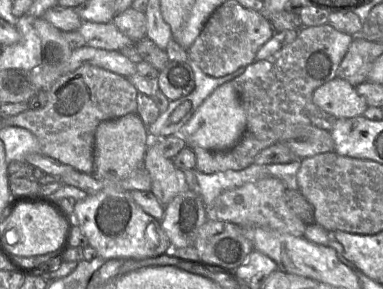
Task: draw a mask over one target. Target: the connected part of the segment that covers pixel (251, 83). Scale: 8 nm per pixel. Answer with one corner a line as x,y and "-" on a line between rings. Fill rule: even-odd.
328,24
321,25
321,26
313,26
313,27
302,27
298,31
298,35
292,43
286,45
281,50
279,50
272,56
268,57
267,59
260,60
260,61
255,60
252,64
248,65
245,68
245,71
243,74
241,74
239,77
232,80
234,88
239,95
239,98
241,100
241,103
242,103
243,108
246,113
245,132
243,133
243,135
240,138
240,140
238,141
238,143
233,148
226,150
226,151
210,151
210,150
206,150
200,146
190,147
193,149
193,151
195,152
195,155
196,155
196,167
195,167
196,170
199,172
203,172
205,174
216,173
216,172
226,171
226,170
242,170
242,169
250,166
251,164
253,164
255,157
263,149
265,149
273,144
279,143
279,142
285,142
285,140
290,138
290,133
293,130
295,130
296,128
305,127
305,126
314,126
314,127
320,128
322,130
330,131
332,129
332,127
334,126
337,119
333,115
331,115
331,114
323,111
319,107
317,107
313,103
312,97
313,97
313,93
315,92
316,89
318,89
322,85
328,83
329,81
331,81
337,77
337,71
340,66
340,63
342,62
350,44
352,43
353,38
354,38
353,36
339,32

